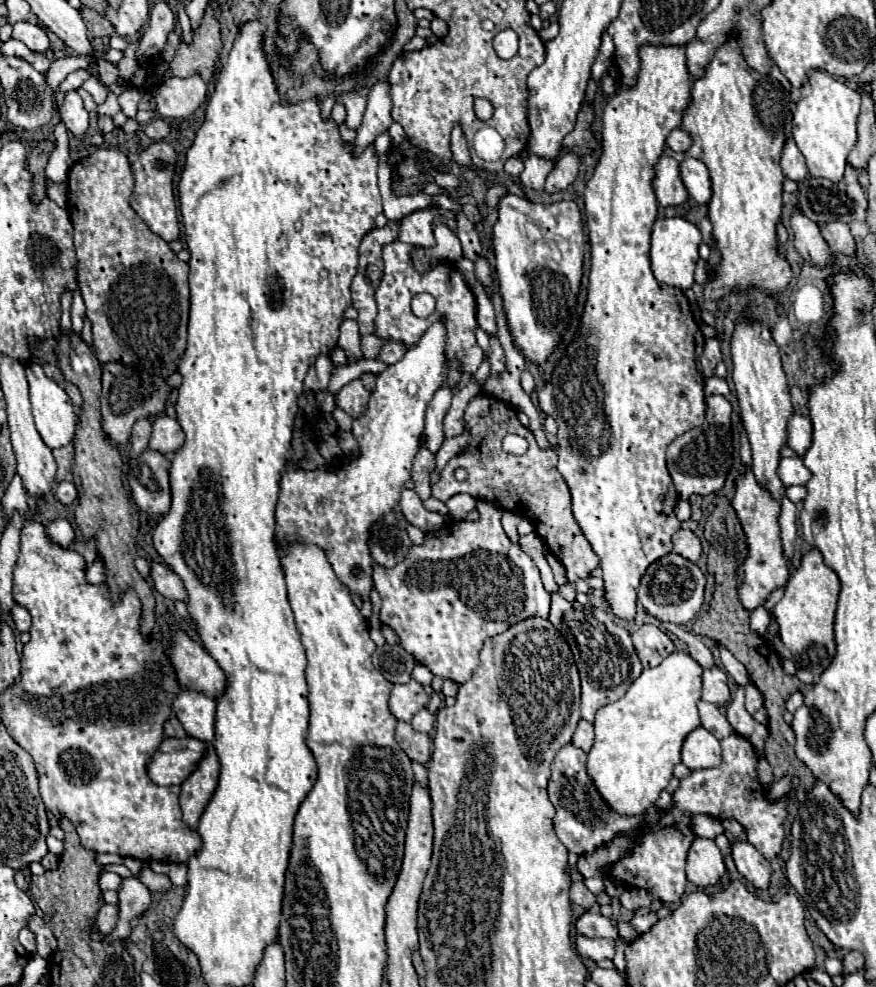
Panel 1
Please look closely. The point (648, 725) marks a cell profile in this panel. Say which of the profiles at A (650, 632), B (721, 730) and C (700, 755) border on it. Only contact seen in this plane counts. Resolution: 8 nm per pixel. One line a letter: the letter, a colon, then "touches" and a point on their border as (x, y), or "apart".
A: touches (660, 662)
B: touches (698, 713)
C: touches (684, 740)

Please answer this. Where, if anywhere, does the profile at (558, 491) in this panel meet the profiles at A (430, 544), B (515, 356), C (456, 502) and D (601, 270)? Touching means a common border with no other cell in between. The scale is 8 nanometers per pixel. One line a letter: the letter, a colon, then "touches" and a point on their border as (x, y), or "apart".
A: touches (491, 502)
B: touches (536, 440)
C: touches (464, 493)
D: touches (571, 508)

